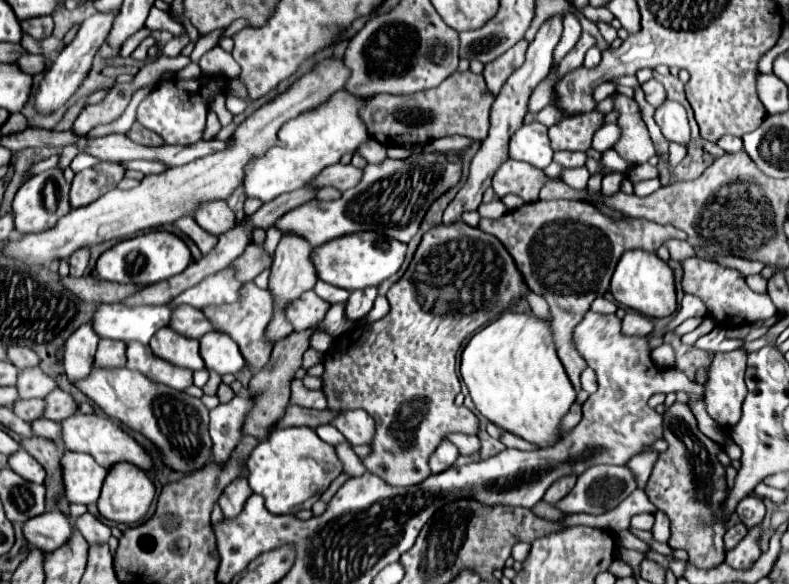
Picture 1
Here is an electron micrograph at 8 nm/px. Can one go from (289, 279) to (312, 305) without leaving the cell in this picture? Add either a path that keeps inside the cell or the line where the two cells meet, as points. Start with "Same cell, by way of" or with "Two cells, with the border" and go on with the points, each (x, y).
Two cells, with the border (293, 331), (293, 326), (286, 316), (286, 308), (291, 303), (294, 303), (304, 292), (314, 289)

